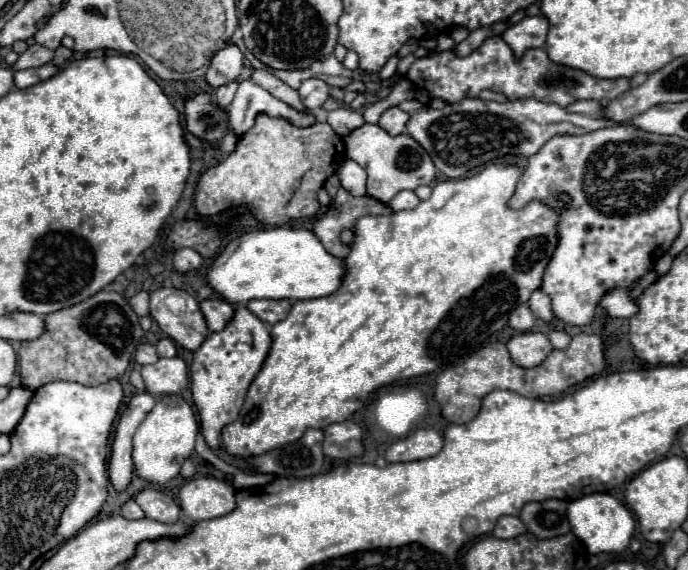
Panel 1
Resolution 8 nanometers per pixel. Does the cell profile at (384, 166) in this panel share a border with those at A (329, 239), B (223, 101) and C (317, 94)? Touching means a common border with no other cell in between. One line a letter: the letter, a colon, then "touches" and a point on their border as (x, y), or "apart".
A: touches (375, 198)
B: apart
C: apart

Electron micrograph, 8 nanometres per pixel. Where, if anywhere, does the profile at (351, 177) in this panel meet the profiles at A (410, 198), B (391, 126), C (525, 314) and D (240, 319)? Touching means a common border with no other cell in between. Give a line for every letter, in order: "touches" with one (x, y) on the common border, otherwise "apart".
A: apart
B: apart
C: apart
D: apart

